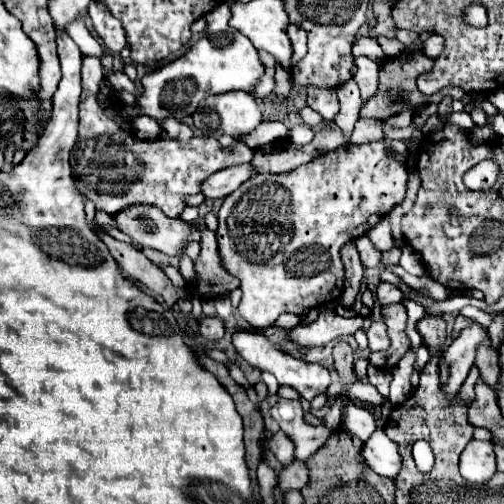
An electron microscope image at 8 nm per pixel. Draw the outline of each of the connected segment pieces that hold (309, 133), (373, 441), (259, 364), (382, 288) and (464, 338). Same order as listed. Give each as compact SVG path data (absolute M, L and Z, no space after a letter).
M298 123L298 125L290 127L288 135L286 135L286 139L296 143L296 145L306 145L306 143L312 141L312 137L314 137L314 131L308 125L304 125L304 123Z
M376 419L376 421L378 421L378 429L364 443L362 459L364 459L364 465L370 467L374 473L394 479L402 467L402 459L398 455L396 443L386 437L382 421L380 419Z
M242 331L242 333L236 333L234 335L234 347L236 351L256 369L260 371L270 371L280 385L288 385L292 389L296 389L304 399L312 401L316 395L320 393L326 393L328 385L330 385L330 373L328 369L324 369L322 365L316 365L316 363L306 363L306 361L300 361L300 359L294 359L282 351L278 351L264 335L252 335L248 331Z
M380 283L376 287L376 299L378 299L380 305L402 303L404 301L404 291L398 285L392 285L392 283Z
M472 323L466 329L462 329L462 333L442 353L438 361L438 369L440 369L442 391L448 401L454 401L458 397L458 391L474 365L476 347L482 343L486 335L488 331L482 325Z

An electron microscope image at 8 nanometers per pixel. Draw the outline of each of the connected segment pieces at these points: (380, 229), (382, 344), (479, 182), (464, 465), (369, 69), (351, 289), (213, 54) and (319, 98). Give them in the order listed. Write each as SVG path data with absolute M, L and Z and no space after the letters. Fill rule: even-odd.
M382 219L382 223L378 223L376 227L372 227L368 231L368 237L372 239L372 243L380 249L380 251L390 251L394 247L402 249L404 243L398 243L394 237L392 237L392 229L390 229L390 223L386 219Z
M380 321L380 323L372 323L366 331L366 337L368 337L368 347L372 351L384 351L390 343L388 335L386 335L386 325Z
M482 161L476 165L476 169L472 169L474 177L470 177L470 180L464 177L464 183L470 190L488 189L495 185L499 172L498 165L493 161ZM478 173L480 173L480 179L478 179ZM471 179L474 179L474 181L471 181Z
M472 439L460 455L460 473L470 483L486 483L496 473L494 443Z
M358 57L356 59L356 67L358 67L358 73L354 75L354 81L358 83L360 87L360 95L362 95L362 105L376 95L376 89L378 89L378 69L380 65L368 57Z
M350 241L342 247L342 263L346 269L346 281L344 281L344 293L340 297L340 305L352 307L358 293L360 293L362 279L364 279L364 267L360 263L358 249L356 249L354 241Z
M220 5L218 9L210 11L204 19L208 23L204 37L194 43L182 57L148 71L140 83L142 83L142 93L136 95L132 105L124 107L130 111L130 119L134 121L140 115L146 115L154 121L164 121L164 119L184 119L194 113L194 107L206 99L208 95L218 95L226 91L248 91L264 73L264 67L258 59L258 51L252 47L250 39L246 39L242 33L234 31L228 25L228 7Z
M310 87L306 103L318 111L326 121L332 121L340 109L338 105L338 97L336 91L314 91L314 87Z

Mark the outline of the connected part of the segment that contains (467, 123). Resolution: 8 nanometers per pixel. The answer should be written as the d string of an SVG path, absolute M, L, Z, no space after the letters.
M462 111L462 112L453 112L447 117L447 120L459 126L460 128L470 131L474 126L474 122L472 121L472 118L470 117L470 114Z

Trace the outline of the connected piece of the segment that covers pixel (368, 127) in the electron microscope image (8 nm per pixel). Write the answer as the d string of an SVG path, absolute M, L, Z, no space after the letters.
M358 119L354 133L352 133L352 143L368 143L368 141L376 141L376 139L384 139L382 133L382 121L378 119Z

